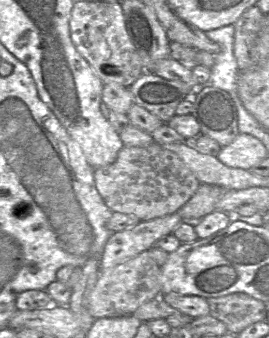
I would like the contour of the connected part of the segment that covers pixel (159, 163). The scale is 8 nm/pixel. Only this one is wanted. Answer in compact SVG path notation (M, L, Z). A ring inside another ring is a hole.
M157 142L146 147L123 146L116 160L94 169L95 186L112 212L132 214L140 221L177 212L201 184L185 163Z

